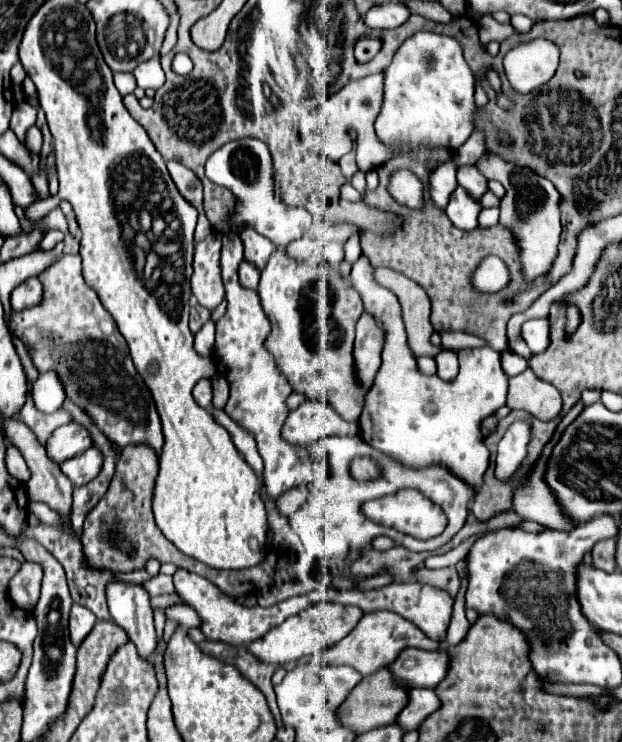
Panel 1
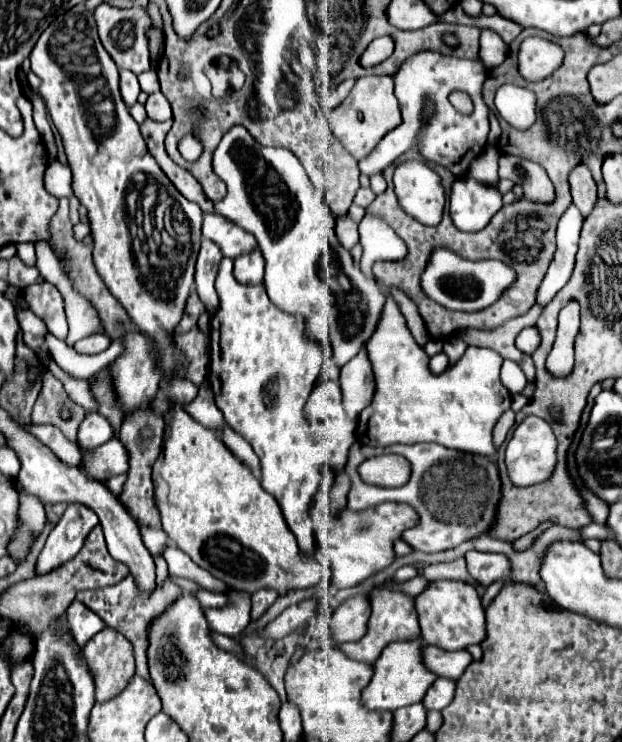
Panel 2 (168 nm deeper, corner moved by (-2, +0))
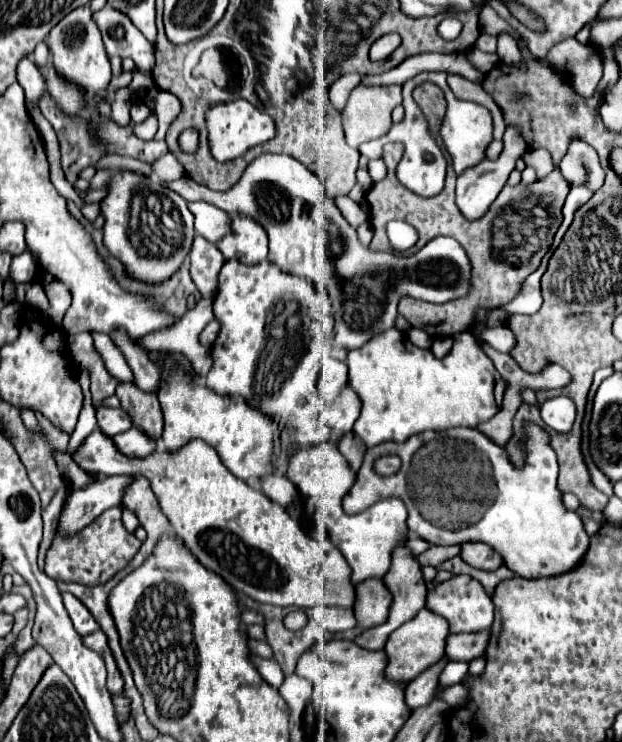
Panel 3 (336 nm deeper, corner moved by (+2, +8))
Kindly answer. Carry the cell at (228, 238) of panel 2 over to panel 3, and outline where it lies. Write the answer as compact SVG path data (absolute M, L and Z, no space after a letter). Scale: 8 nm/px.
M189 202L189 210L195 216L195 232L207 238L209 242L219 240L227 234L229 228L229 214L207 204L207 202Z

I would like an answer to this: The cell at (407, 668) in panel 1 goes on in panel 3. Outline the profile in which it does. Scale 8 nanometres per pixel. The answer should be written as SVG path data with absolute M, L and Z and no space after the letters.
M491 628L481 630L481 632L461 632L461 634L451 634L447 636L447 646L445 654L449 660L463 660L471 662L473 658L485 656L487 644L491 638Z

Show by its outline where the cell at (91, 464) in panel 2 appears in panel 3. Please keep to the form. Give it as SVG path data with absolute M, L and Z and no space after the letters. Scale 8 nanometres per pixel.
M131 428L131 430L115 436L113 440L115 440L117 448L129 458L145 458L157 450L157 440L153 440L139 428Z

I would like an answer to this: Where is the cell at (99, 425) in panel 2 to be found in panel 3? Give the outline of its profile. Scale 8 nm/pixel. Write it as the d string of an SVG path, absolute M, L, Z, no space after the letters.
M97 408L97 422L99 428L107 434L107 436L117 436L129 428L133 428L131 416L127 412L123 412L123 408Z

